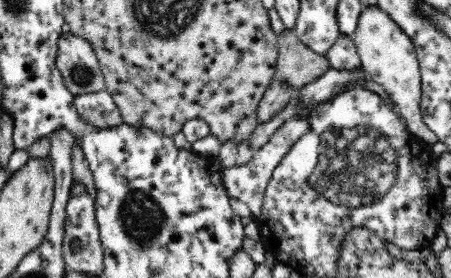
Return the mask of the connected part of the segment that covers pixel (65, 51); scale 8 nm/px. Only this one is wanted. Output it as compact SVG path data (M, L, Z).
M67 32L58 40L56 65L66 89L77 96L107 91L99 59L90 42Z

